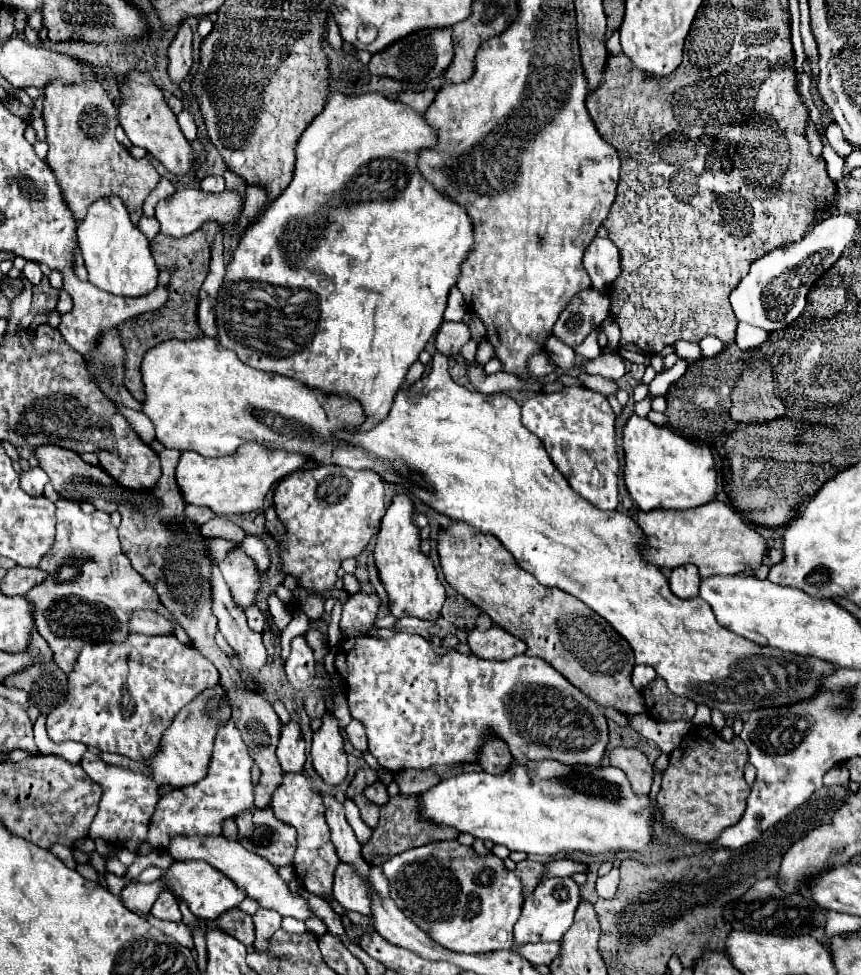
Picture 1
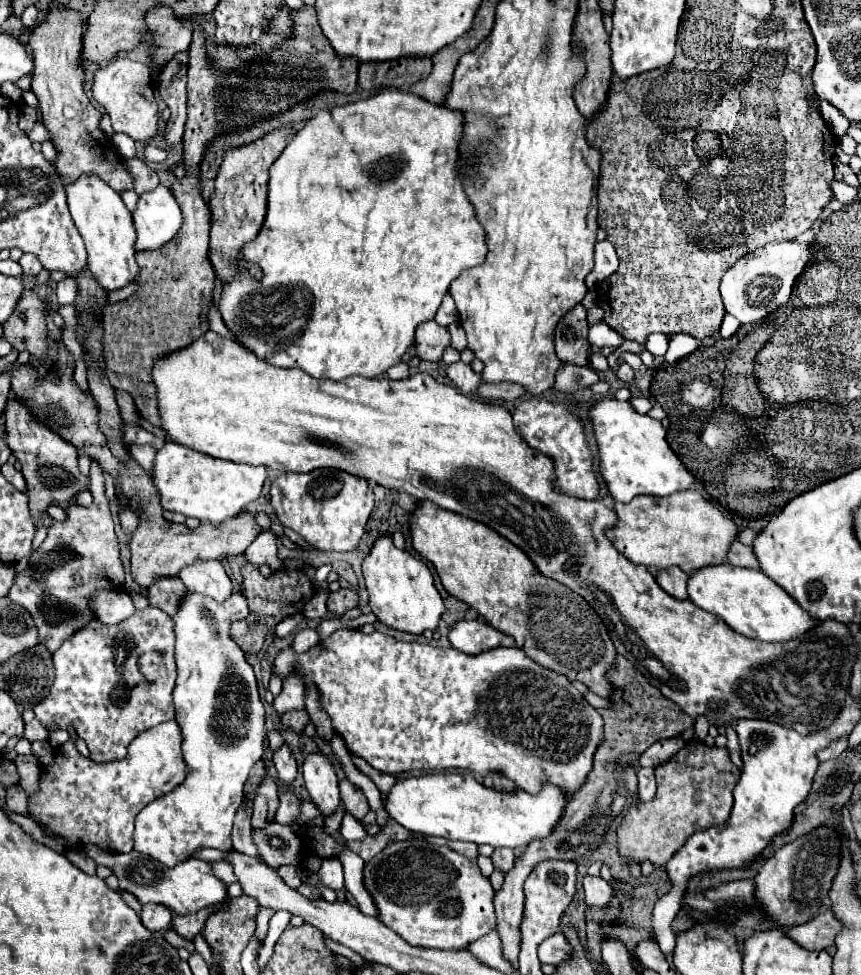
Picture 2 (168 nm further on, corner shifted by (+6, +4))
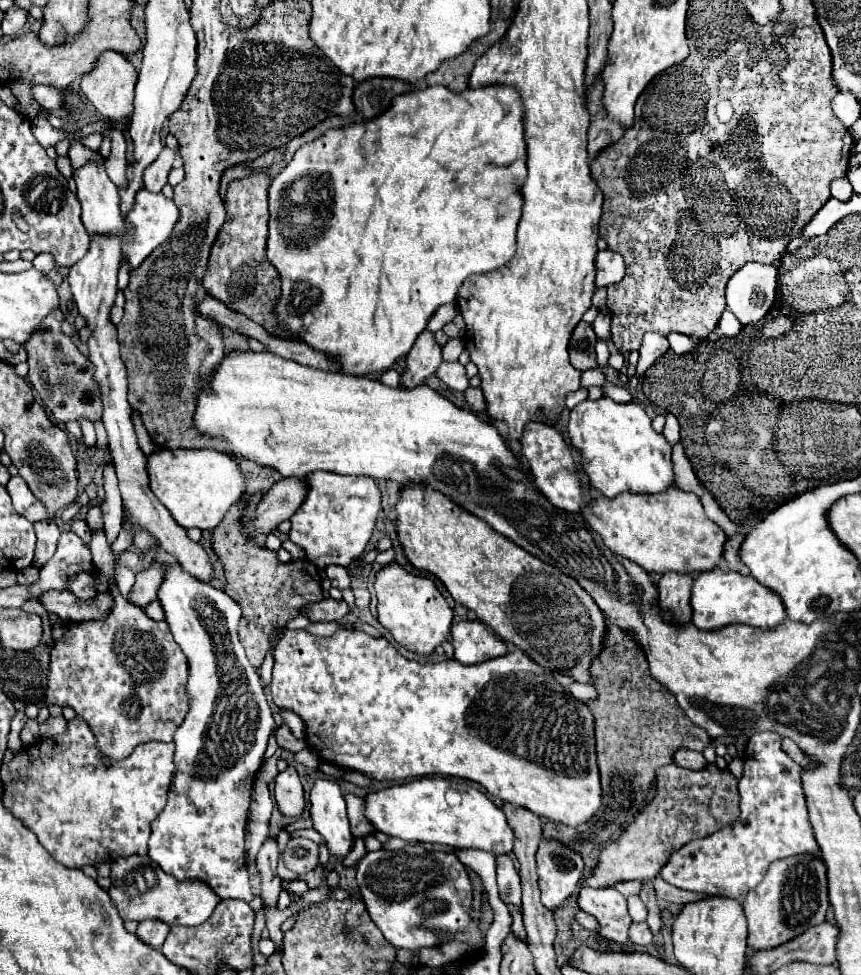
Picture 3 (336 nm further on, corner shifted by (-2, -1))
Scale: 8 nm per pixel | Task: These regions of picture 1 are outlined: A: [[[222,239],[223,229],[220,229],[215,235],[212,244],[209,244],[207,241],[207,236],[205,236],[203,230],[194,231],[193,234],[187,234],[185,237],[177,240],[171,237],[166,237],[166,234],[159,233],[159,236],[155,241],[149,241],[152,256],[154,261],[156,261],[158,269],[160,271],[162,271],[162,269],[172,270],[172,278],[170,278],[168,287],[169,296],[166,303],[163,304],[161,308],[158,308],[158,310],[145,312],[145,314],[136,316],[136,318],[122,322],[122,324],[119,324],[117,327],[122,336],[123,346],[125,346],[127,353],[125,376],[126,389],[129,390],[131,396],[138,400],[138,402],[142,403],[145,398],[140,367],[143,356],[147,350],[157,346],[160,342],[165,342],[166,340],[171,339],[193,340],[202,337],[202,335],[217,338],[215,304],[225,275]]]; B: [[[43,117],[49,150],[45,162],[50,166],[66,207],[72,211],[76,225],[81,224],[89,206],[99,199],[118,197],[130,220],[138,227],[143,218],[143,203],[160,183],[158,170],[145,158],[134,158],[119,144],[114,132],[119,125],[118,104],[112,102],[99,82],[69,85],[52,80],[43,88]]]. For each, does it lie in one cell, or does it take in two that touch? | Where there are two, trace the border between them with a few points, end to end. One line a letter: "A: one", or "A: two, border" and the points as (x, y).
A: two, border (211, 244), (207, 274), (199, 288), (196, 305), (197, 326), (202, 334)
B: one

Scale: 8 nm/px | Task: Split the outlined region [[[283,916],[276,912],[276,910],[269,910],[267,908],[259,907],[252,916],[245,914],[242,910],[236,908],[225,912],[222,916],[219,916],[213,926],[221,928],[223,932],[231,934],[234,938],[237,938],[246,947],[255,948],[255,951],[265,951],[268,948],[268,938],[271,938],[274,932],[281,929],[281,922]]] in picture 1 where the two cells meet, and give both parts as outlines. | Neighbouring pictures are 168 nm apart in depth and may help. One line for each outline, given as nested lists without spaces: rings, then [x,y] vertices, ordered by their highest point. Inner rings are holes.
[[[259,907],[252,915],[252,919],[255,927],[253,948],[255,951],[265,951],[268,948],[268,938],[281,929],[283,916],[276,910]]]
[[[236,908],[219,916],[213,926],[221,928],[223,932],[231,934],[246,947],[252,947],[255,941],[255,927],[252,916]]]

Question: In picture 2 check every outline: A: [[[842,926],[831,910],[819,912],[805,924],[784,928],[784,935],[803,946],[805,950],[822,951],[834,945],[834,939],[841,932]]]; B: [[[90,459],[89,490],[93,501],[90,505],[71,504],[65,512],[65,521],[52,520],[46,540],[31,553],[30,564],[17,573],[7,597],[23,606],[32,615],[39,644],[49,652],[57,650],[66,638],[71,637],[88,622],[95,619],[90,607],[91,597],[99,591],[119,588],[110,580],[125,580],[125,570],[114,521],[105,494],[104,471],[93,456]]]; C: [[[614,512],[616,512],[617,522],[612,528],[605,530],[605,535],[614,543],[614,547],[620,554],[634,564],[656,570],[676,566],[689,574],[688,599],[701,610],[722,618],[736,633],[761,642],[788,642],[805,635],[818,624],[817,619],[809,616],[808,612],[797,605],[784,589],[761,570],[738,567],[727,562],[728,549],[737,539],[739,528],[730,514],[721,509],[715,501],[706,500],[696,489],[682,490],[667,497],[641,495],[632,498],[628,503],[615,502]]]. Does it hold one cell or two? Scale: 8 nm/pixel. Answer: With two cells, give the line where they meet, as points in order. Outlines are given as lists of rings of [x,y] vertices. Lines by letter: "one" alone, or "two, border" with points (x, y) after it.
A: one
B: one
C: two, border (726, 561), (706, 565), (689, 575)

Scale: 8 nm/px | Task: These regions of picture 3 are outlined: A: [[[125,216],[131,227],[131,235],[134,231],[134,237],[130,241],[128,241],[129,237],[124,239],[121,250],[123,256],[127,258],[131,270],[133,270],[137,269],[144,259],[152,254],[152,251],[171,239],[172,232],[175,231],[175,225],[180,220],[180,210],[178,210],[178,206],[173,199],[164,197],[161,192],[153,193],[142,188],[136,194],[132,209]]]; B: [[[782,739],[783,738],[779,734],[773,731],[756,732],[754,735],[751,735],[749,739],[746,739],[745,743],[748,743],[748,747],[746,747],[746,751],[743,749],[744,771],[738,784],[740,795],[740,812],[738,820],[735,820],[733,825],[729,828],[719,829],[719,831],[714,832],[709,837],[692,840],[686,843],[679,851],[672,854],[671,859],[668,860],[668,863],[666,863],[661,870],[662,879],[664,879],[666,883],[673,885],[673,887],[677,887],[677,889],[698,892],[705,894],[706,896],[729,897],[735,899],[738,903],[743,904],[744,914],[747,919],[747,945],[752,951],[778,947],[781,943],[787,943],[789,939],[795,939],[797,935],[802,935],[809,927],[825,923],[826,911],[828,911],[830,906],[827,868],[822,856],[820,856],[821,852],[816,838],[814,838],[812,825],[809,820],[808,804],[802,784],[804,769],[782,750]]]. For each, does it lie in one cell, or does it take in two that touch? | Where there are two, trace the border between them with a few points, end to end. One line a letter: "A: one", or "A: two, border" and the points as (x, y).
A: one
B: two, border (819, 855), (803, 851), (772, 862), (767, 867), (761, 881), (747, 893), (743, 903)

